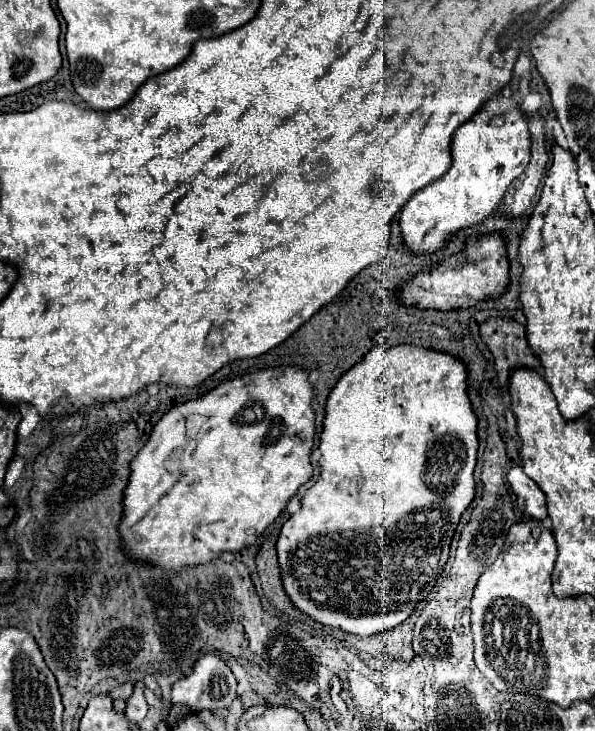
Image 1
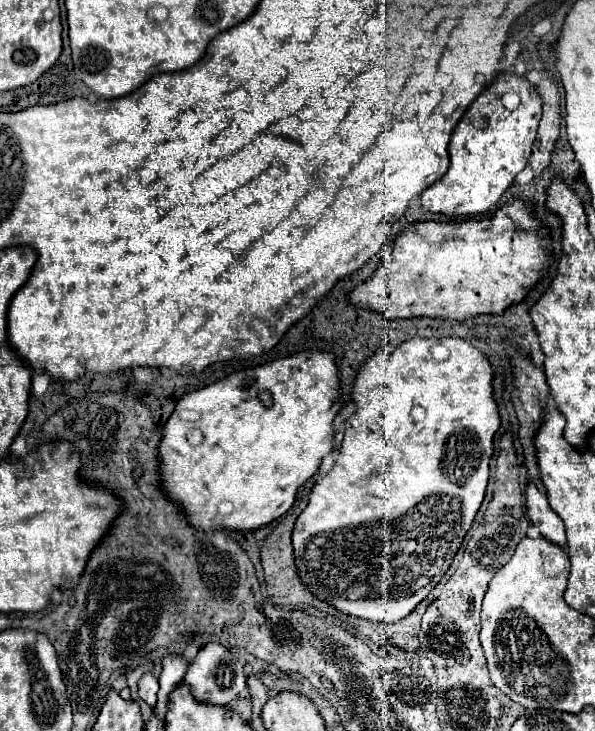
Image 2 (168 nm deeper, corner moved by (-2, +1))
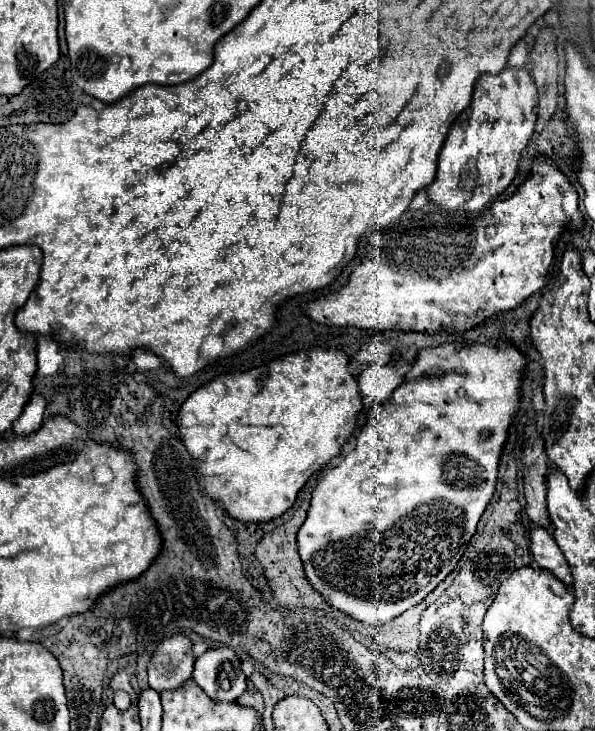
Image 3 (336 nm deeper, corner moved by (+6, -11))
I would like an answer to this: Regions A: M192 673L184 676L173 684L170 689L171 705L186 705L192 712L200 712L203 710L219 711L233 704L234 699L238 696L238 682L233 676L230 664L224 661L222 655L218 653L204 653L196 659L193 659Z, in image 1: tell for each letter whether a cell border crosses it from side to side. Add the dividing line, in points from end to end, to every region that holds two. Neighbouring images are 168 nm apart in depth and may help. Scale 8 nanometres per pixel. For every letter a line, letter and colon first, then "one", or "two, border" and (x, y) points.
A: one

